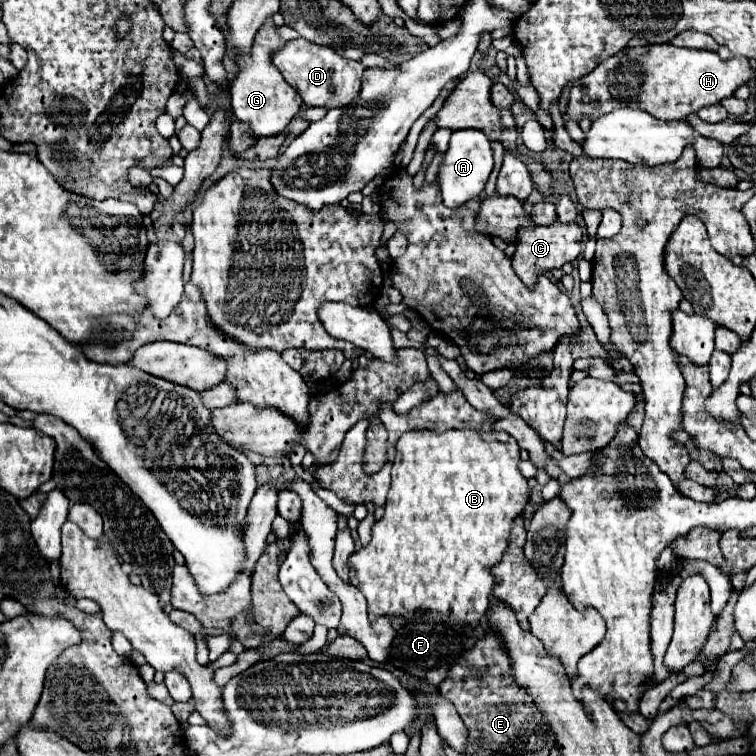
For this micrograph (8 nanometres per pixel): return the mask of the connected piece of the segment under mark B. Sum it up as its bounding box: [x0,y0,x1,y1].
[349,430,529,634]

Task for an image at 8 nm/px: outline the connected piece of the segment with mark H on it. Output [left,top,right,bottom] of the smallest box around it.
[567,44,753,124]

